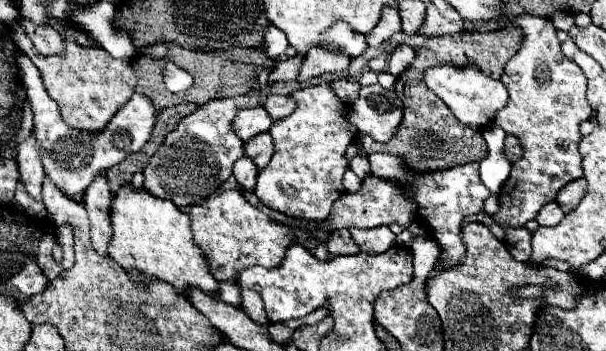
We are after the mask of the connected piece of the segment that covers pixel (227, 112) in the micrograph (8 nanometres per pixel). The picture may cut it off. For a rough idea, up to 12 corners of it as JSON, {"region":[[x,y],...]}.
{"region":[[260,95],[212,99],[144,167],[178,207],[218,193],[244,155],[236,113]]}

